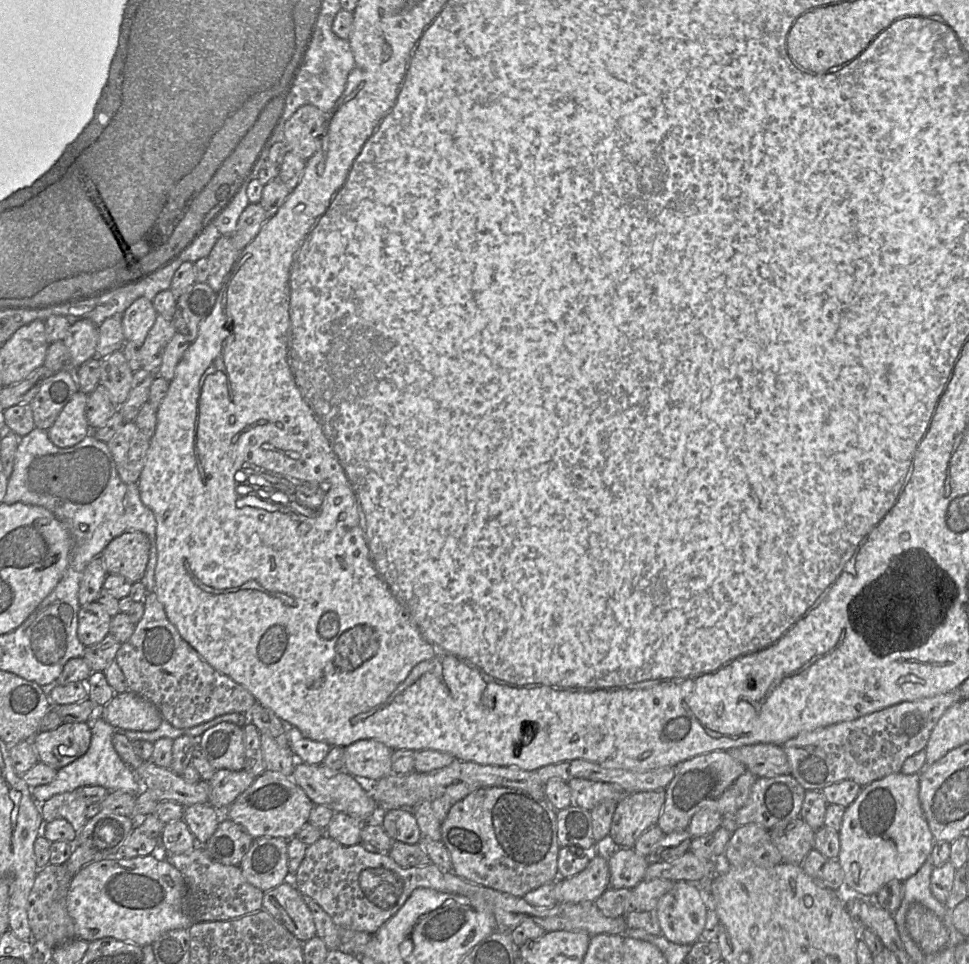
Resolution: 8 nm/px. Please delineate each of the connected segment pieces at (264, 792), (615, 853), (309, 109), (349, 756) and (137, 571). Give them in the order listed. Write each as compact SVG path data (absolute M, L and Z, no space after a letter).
M266 770L256 777L221 816L241 825L253 839L279 837L289 840L308 823L313 807L314 803L290 777Z
M613 848L608 853L610 885L614 889L636 887L645 877L649 863L633 848Z
M313 105L300 107L284 126L288 151L304 160L310 159L320 147L328 114Z
M363 739L345 747L345 771L363 782L375 782L392 773L393 750L377 740Z
M129 531L110 541L101 557L107 573L122 575L134 583L145 574L149 552L148 536L141 531Z

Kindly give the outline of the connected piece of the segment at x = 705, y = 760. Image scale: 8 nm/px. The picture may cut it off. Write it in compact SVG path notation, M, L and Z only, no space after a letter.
M712 751L694 756L676 766L675 776L665 788L665 803L657 826L664 834L685 830L693 815L701 809L733 817L747 802L757 778L732 756L731 751Z

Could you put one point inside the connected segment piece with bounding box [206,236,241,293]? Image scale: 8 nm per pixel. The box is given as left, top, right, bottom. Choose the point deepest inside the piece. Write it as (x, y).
(223, 255)

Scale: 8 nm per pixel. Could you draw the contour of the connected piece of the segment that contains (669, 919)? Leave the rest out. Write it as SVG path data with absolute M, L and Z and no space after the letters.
M676 881L655 908L662 935L672 943L692 945L704 929L708 908L697 883Z

